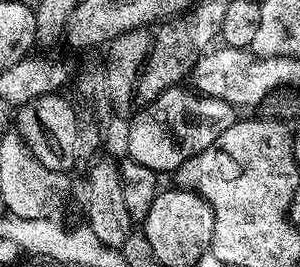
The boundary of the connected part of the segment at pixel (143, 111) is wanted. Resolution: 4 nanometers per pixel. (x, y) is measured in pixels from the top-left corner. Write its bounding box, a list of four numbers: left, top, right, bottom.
[127,85,239,172]

